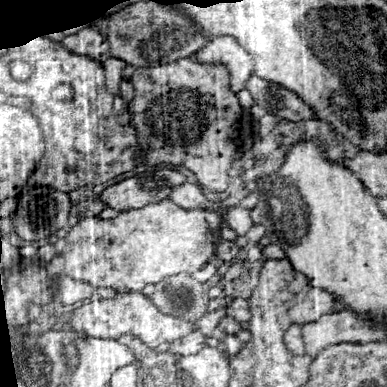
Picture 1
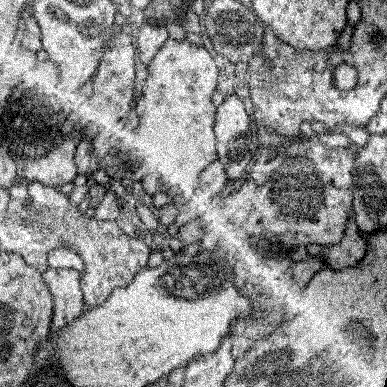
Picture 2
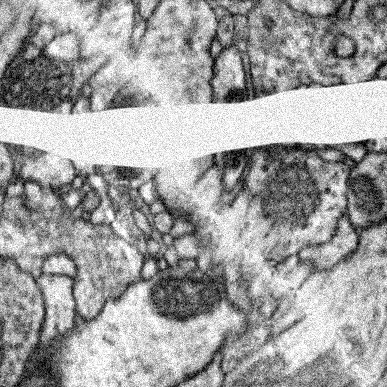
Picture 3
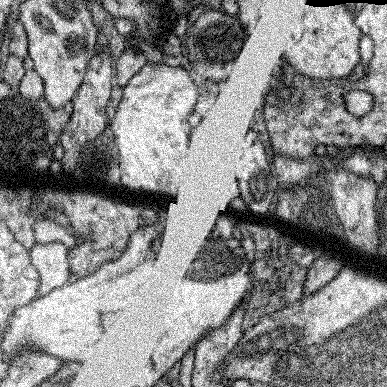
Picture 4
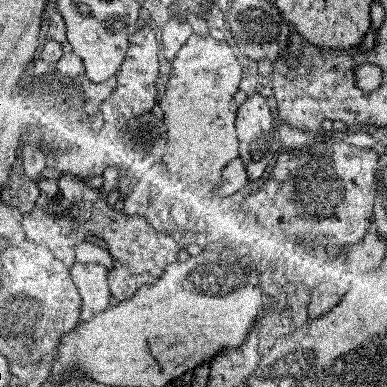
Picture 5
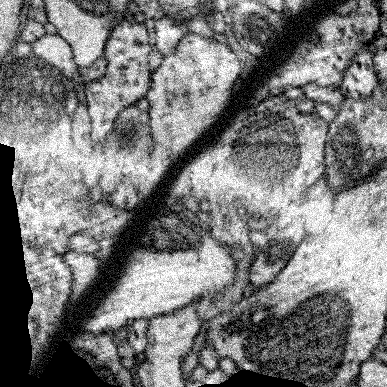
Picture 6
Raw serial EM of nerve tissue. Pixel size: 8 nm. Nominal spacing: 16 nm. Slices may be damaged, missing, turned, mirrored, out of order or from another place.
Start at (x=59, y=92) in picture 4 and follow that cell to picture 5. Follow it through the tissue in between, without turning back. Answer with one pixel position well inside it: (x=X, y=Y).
(x=101, y=9)

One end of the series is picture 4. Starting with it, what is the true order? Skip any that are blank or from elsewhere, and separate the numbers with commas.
4, 5, 2, 3, 1, 6

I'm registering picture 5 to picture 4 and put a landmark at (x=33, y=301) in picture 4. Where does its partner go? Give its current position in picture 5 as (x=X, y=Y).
(x=78, y=327)

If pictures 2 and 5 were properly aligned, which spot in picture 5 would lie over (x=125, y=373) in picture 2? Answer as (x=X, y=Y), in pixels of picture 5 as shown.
(x=150, y=369)

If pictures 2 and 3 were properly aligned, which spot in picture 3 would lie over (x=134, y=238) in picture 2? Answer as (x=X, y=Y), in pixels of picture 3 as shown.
(x=129, y=244)

